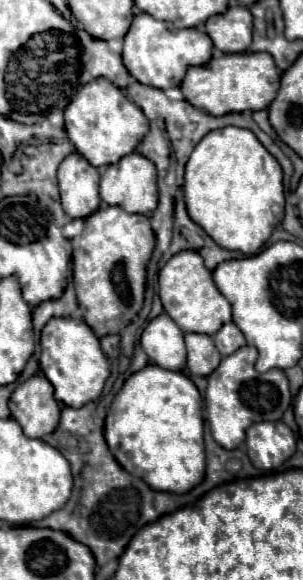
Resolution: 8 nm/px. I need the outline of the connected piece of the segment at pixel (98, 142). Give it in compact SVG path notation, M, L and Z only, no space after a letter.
M97 78L85 84L71 104L65 108L65 130L77 152L93 166L115 164L123 156L131 154L135 146L149 132L149 120L143 110L129 102L123 92L105 78Z

